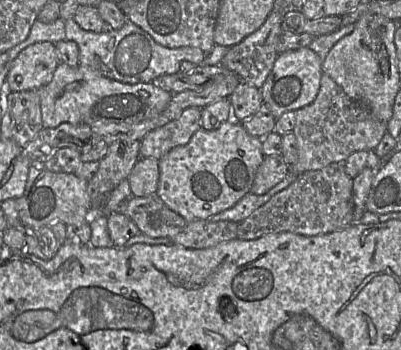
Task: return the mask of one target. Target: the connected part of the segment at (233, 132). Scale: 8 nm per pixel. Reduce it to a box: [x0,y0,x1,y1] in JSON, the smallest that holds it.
[156,119,265,221]

